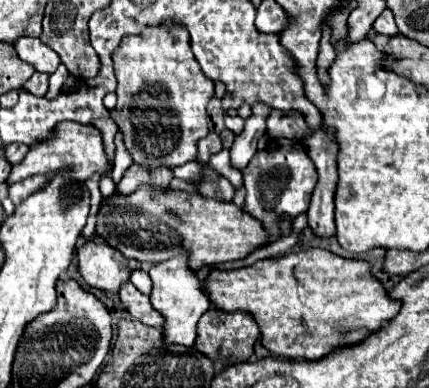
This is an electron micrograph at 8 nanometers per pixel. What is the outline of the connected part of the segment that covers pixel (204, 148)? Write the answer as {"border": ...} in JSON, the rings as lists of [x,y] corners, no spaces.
{"border":[[[209,132],[207,138],[199,140],[199,154],[197,154],[197,160],[199,162],[207,162],[211,154],[217,154],[221,152],[223,144],[221,144],[221,136],[217,132]]]}

